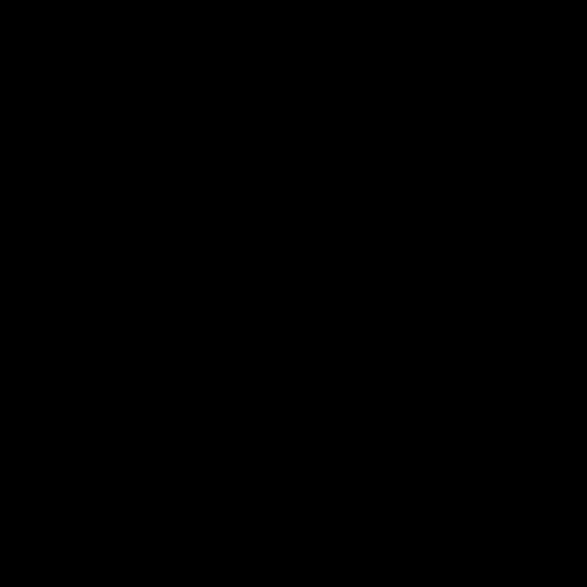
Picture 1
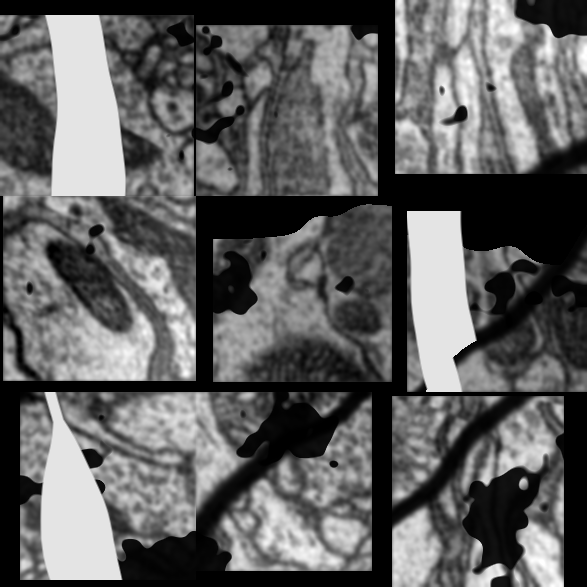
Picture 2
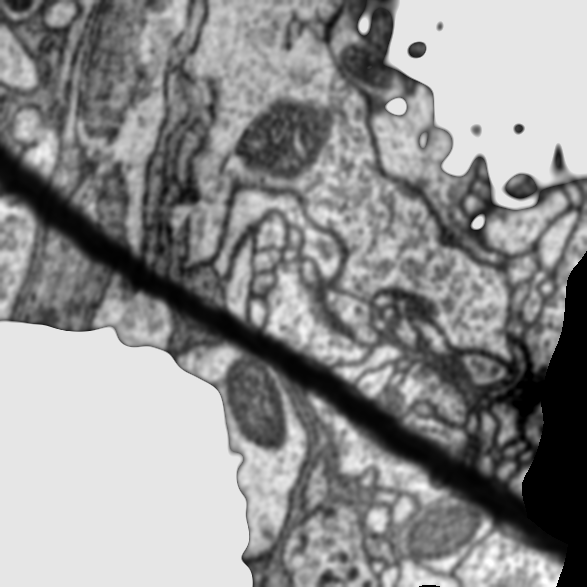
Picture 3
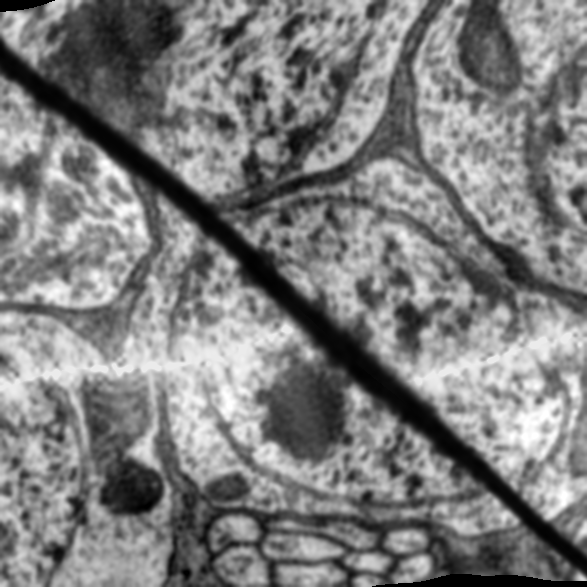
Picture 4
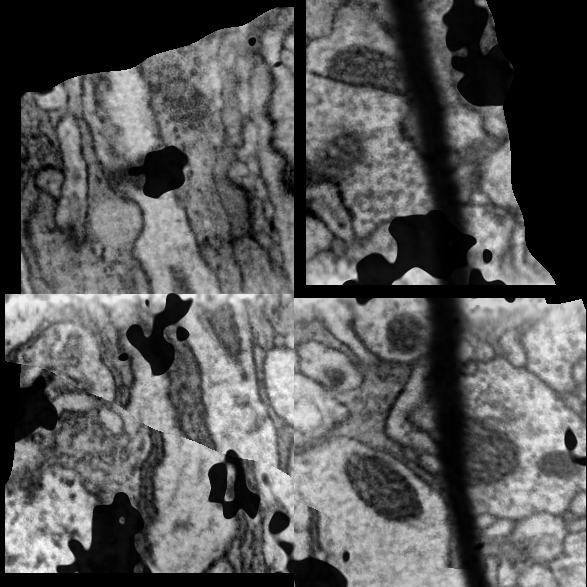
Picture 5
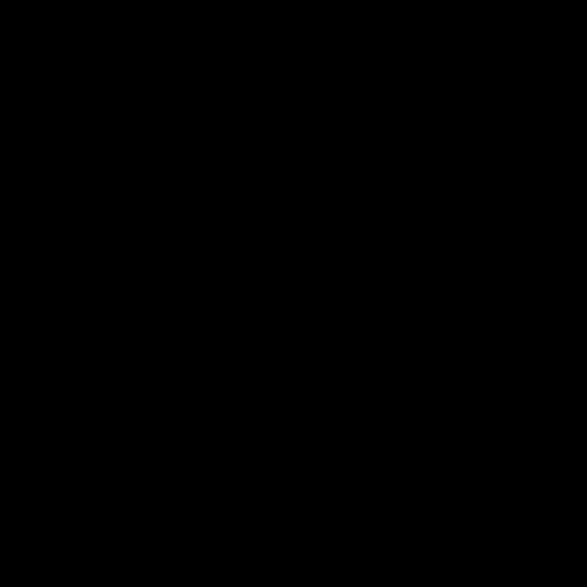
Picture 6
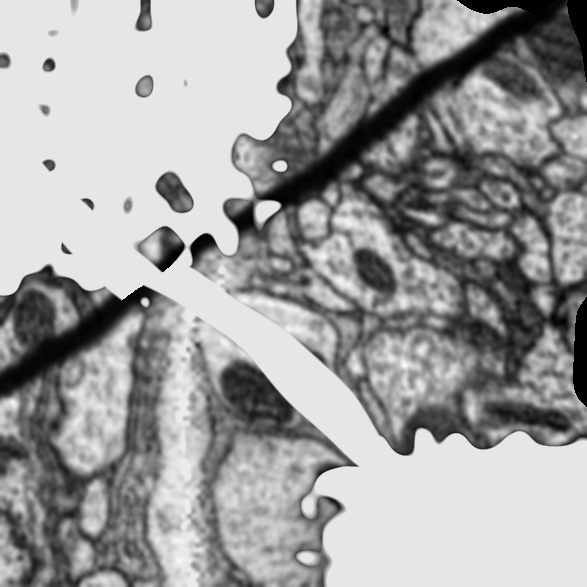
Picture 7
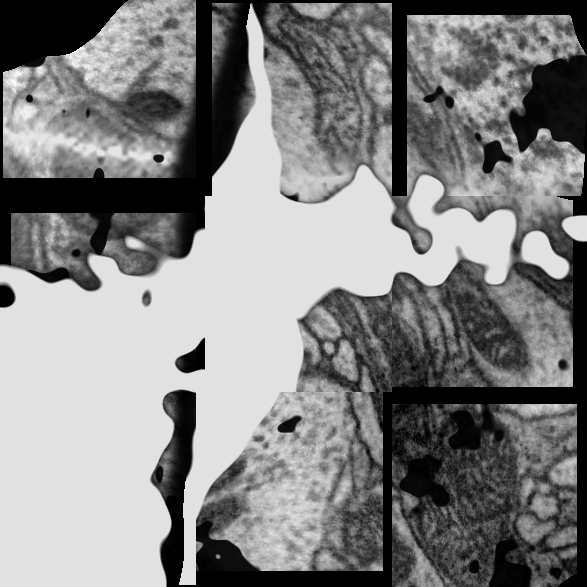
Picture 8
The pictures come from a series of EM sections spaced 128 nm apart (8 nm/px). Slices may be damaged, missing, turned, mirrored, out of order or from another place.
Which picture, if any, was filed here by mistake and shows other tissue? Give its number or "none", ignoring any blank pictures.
4

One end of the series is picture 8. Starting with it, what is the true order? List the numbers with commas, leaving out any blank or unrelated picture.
8, 7, 5, 3, 2

